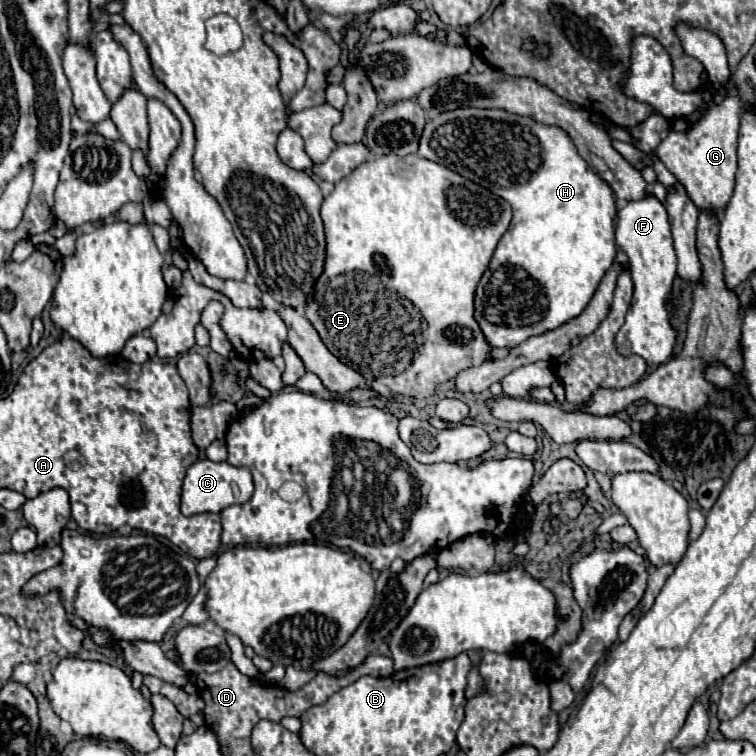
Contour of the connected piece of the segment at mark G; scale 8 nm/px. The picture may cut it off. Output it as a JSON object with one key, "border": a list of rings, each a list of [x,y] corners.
{"border":[[[734,91],[726,95],[720,105],[708,107],[704,117],[694,121],[686,133],[670,131],[654,149],[654,155],[676,175],[698,211],[710,211],[722,217],[734,193],[738,169],[738,129],[740,129],[740,101]]]}

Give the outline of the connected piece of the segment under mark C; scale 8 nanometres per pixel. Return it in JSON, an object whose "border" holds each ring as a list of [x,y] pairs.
{"border":[[[210,459],[196,461],[184,477],[182,485],[182,513],[184,515],[196,515],[196,513],[220,513],[222,509],[236,505],[236,503],[246,503],[250,499],[250,493],[254,491],[252,477],[248,469],[238,469],[224,463],[214,463]]]}

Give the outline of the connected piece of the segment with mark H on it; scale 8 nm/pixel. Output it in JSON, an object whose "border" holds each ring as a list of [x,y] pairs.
{"border":[[[462,107],[462,109],[440,113],[438,117],[430,119],[426,123],[426,129],[424,129],[422,139],[420,139],[418,155],[448,167],[448,169],[464,175],[466,179],[470,179],[474,183],[480,183],[482,187],[488,187],[492,193],[498,193],[502,199],[506,199],[512,205],[514,215],[512,215],[510,229],[504,233],[502,241],[498,243],[498,247],[494,251],[494,257],[490,261],[490,267],[482,275],[482,279],[478,283],[478,289],[476,289],[476,317],[478,317],[478,323],[482,325],[482,331],[486,333],[486,339],[490,341],[492,347],[512,349],[512,347],[520,345],[522,341],[526,341],[528,337],[542,335],[546,331],[558,329],[560,325],[568,323],[570,319],[574,319],[576,315],[580,315],[584,311],[584,307],[590,303],[600,279],[604,277],[604,273],[610,269],[610,265],[616,259],[616,239],[614,239],[616,227],[614,225],[616,225],[618,207],[616,207],[616,197],[614,197],[614,191],[610,189],[610,185],[606,185],[606,181],[602,181],[598,177],[598,173],[594,173],[594,169],[590,169],[590,165],[580,157],[576,145],[572,143],[570,135],[564,129],[560,129],[556,125],[544,125],[544,123],[538,123],[532,117],[514,115],[514,113],[508,113],[504,109],[470,109],[470,107]]]}

